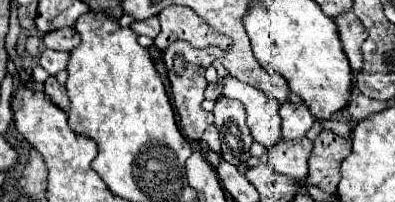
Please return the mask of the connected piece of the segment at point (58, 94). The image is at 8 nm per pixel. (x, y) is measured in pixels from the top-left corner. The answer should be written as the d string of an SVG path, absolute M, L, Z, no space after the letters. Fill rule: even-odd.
M49 77L43 85L45 85L43 93L45 93L59 109L63 109L63 111L67 113L67 111L69 111L69 97L67 97L67 93L65 93L65 87L59 85L55 77Z

